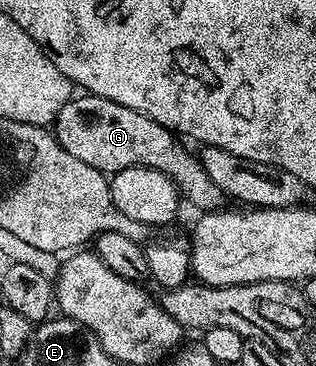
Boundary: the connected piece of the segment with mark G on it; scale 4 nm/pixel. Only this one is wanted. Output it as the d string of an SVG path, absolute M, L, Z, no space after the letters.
M88 92L80 96L74 96L67 104L63 104L56 122L51 126L57 143L67 148L71 156L83 160L83 164L91 164L91 168L106 176L136 166L155 168L177 185L178 195L184 201L186 198L197 212L212 212L226 205L224 192L212 182L211 176L207 176L198 155L194 151L192 154L185 147L188 145L173 131L143 116L143 112L135 112L135 108L123 108L123 104L115 104L115 100L100 98Z

